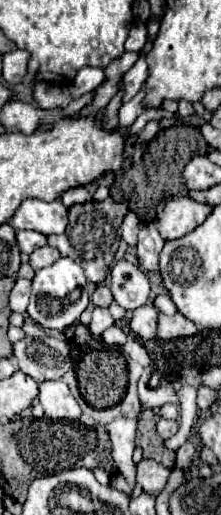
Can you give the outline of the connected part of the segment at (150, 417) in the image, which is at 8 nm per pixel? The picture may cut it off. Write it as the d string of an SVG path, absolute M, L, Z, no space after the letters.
M149 409L143 411L135 445L143 449L143 459L153 459L171 469L175 465L175 451L165 447L165 441L155 431L155 423L157 423L157 417L153 415L153 411Z

